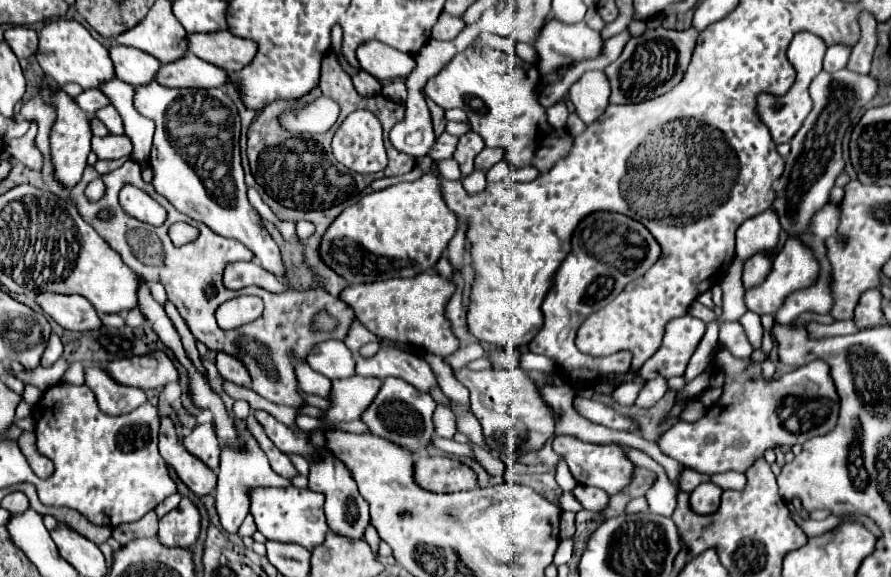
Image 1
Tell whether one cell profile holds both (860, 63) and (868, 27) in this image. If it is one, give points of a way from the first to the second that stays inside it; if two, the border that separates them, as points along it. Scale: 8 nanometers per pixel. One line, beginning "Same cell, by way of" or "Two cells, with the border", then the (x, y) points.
Same cell, by way of (862, 45)

